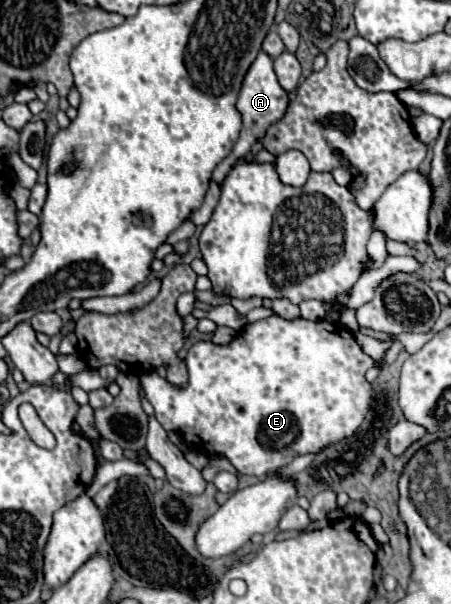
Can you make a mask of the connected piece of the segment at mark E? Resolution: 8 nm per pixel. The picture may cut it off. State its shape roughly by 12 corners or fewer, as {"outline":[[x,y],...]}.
{"outline":[[338,322],[196,342],[140,376],[164,430],[248,476],[350,438],[374,360]]}

